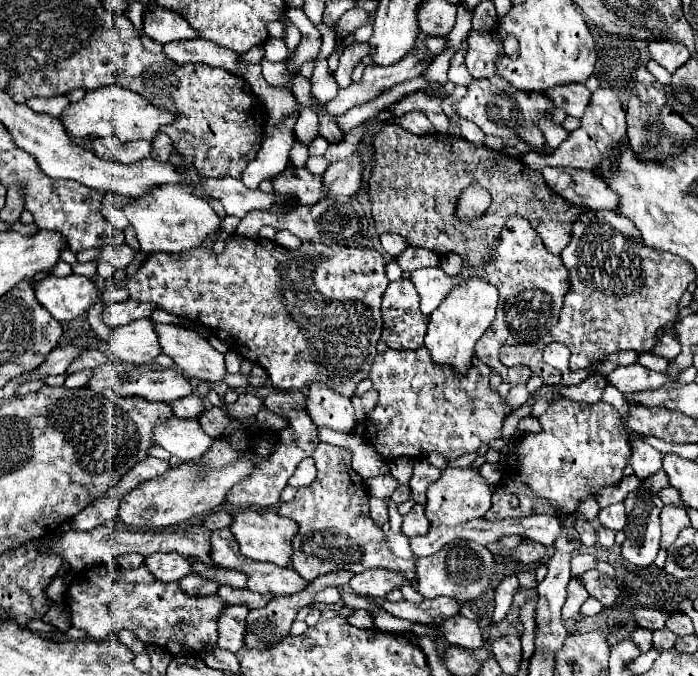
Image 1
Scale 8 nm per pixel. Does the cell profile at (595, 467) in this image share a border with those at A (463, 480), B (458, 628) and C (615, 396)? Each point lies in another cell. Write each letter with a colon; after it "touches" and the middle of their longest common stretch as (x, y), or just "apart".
A: touches (490, 502)
B: apart
C: touches (615, 408)

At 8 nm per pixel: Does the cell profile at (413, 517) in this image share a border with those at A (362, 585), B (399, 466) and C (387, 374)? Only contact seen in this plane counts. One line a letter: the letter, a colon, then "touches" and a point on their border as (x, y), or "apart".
A: apart
B: apart
C: apart

